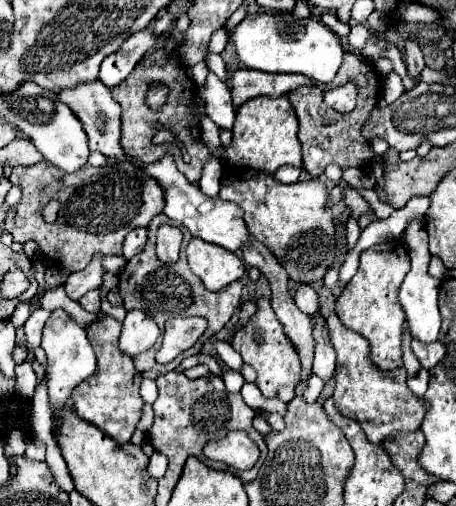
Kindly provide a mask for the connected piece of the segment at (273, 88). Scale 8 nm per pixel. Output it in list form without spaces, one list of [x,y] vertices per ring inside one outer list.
[[[238,69],[230,75],[230,89],[232,89],[232,103],[236,109],[260,95],[268,97],[280,97],[290,93],[292,89],[300,85],[310,85],[314,83],[312,79],[304,75],[294,75],[294,73],[264,73],[256,69]]]

